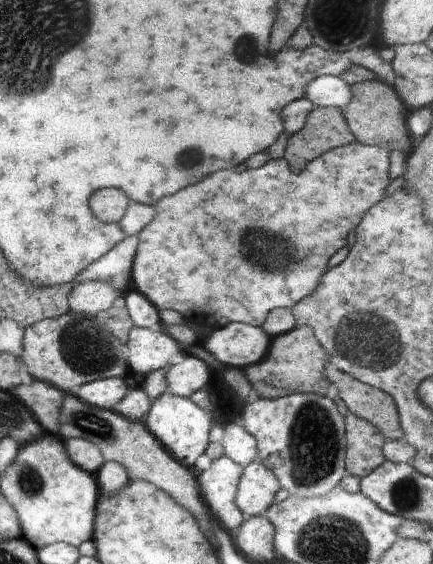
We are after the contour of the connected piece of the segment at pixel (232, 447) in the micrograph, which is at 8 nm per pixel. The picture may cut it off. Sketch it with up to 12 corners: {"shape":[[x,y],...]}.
{"shape":[[242,422],[224,428],[226,456],[242,467],[258,460],[256,438]]}

